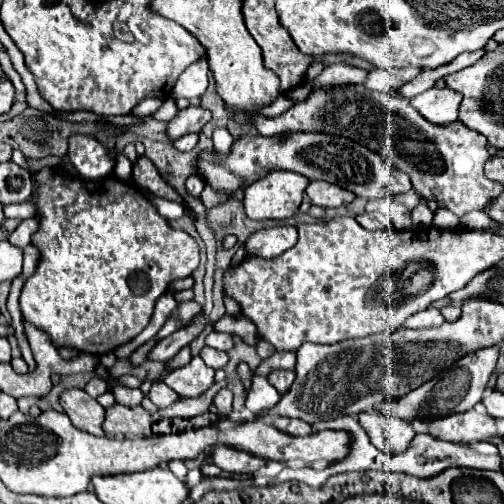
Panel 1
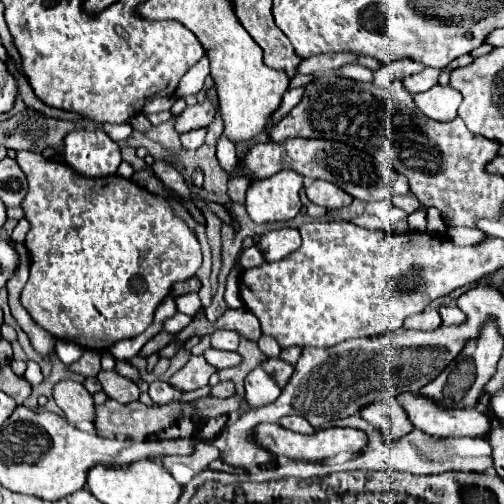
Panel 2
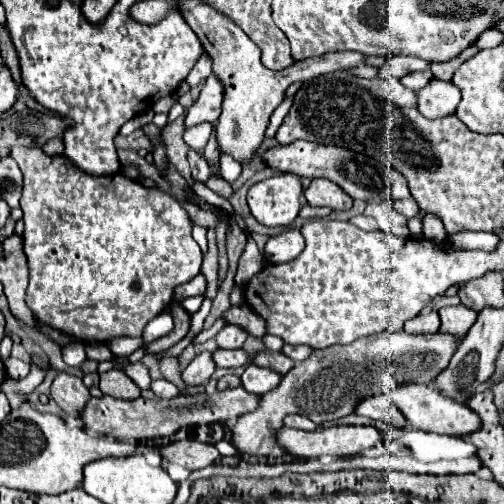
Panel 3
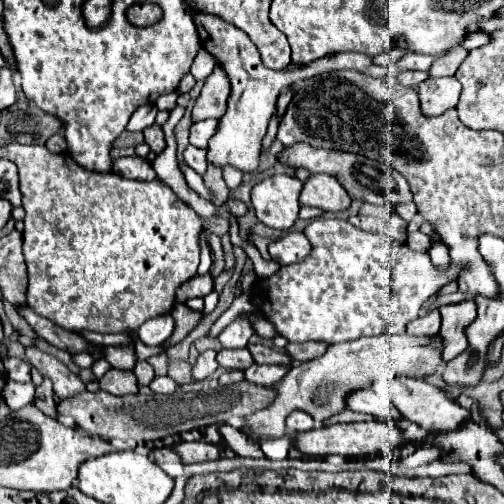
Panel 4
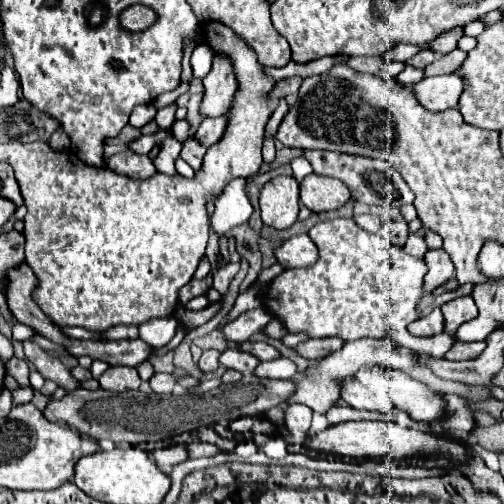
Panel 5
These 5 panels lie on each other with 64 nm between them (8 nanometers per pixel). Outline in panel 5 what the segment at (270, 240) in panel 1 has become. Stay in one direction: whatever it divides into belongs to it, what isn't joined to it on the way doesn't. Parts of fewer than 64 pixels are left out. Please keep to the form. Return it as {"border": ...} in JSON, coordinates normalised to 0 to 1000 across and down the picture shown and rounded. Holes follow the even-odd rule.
{"border":[[[591,464],[544,492],[544,508],[563,532],[603,532],[627,520],[627,488],[611,464]]]}

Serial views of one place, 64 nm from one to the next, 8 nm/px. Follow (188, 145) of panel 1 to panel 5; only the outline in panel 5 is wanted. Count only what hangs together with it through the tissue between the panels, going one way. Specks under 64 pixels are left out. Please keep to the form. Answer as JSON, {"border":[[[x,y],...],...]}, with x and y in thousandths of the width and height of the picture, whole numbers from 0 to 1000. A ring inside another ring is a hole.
{"border":[[[448,230],[401,238],[401,246],[393,250],[393,258],[385,266],[385,278],[401,290],[421,290],[429,278],[437,278],[437,270],[444,262],[444,246],[448,246]]]}

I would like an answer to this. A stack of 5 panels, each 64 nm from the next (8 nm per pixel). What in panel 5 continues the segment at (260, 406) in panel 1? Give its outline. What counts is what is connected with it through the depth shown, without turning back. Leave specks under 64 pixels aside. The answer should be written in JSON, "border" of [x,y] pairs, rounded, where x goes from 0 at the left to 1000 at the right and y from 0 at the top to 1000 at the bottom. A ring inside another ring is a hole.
{"border":[[[571,710],[556,714],[536,714],[536,718],[516,718],[504,730],[504,746],[512,750],[532,750],[532,754],[575,754],[587,742],[587,722],[575,718]]]}

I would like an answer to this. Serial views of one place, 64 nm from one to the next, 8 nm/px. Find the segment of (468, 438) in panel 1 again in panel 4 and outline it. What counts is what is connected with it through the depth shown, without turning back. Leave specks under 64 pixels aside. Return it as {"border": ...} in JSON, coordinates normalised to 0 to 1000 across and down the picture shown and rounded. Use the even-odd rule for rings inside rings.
{"border":[[[786,750],[786,758],[778,758],[774,790],[806,833],[813,833],[813,837],[821,837],[821,841],[829,841],[833,849],[845,849],[845,853],[897,857],[897,853],[913,849],[933,829],[933,817],[921,813],[913,802],[905,802],[905,794],[885,774],[873,774],[873,770],[865,770],[865,766],[857,766],[841,754]]]}

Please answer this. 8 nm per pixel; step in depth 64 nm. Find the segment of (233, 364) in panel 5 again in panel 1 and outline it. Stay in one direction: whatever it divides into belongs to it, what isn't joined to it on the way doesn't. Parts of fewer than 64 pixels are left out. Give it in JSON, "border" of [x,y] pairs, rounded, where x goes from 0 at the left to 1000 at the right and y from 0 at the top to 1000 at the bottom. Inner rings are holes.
{"border":[[[405,687],[405,690],[397,694],[397,702],[393,702],[393,706],[405,714],[405,722],[413,722],[413,726],[417,726],[417,730],[425,730],[425,734],[444,730],[444,726],[448,726],[448,718],[452,718],[448,698],[421,694],[421,690],[413,690],[413,687]]]}

